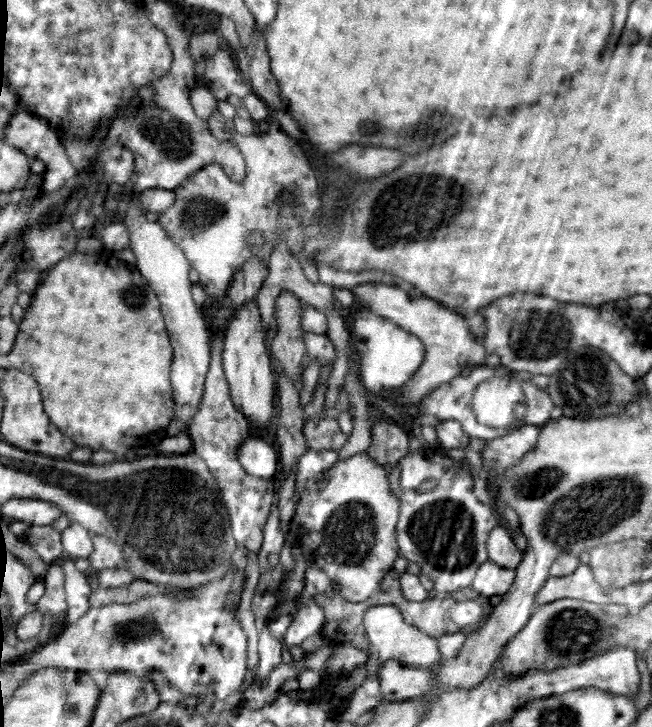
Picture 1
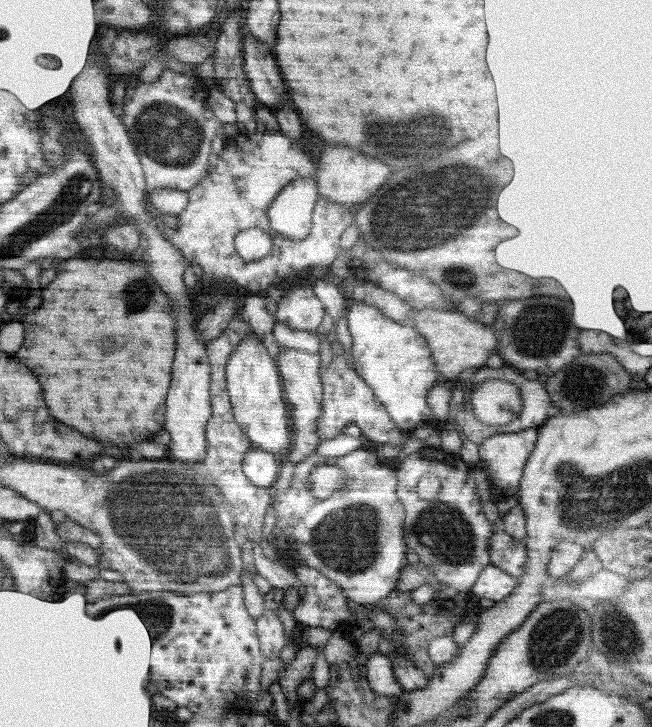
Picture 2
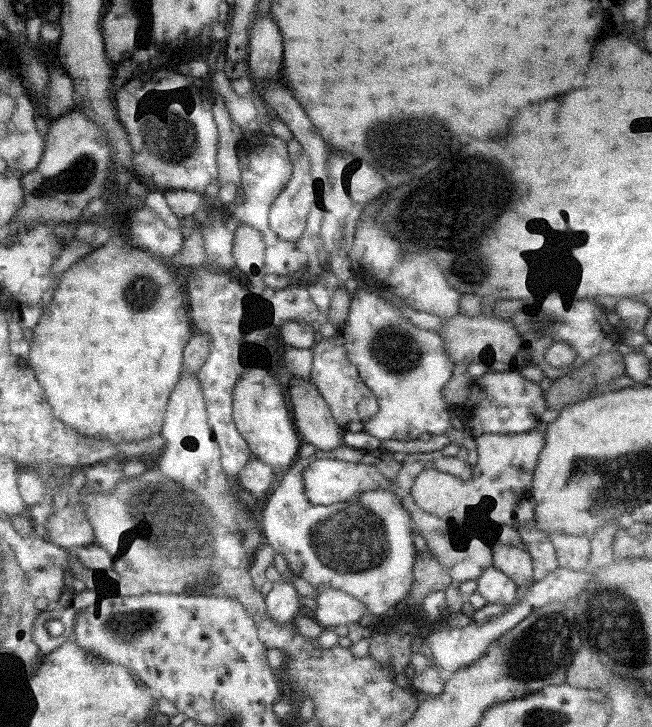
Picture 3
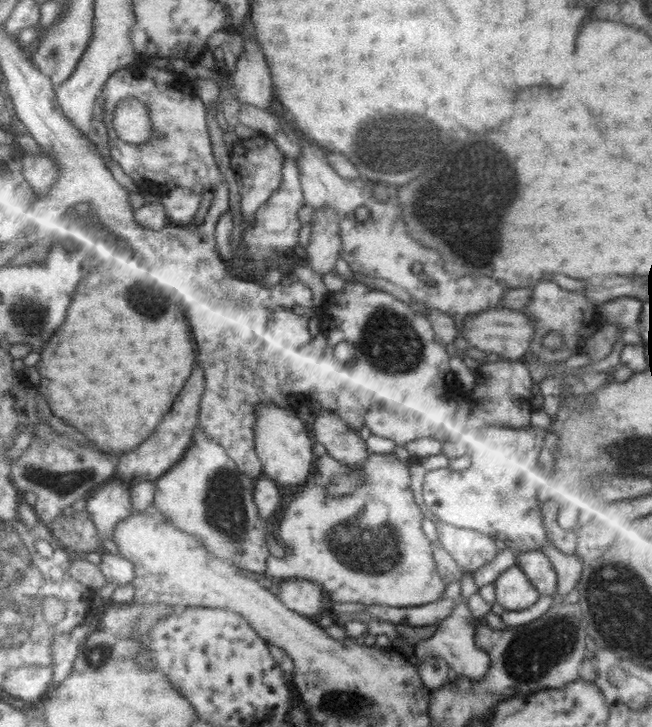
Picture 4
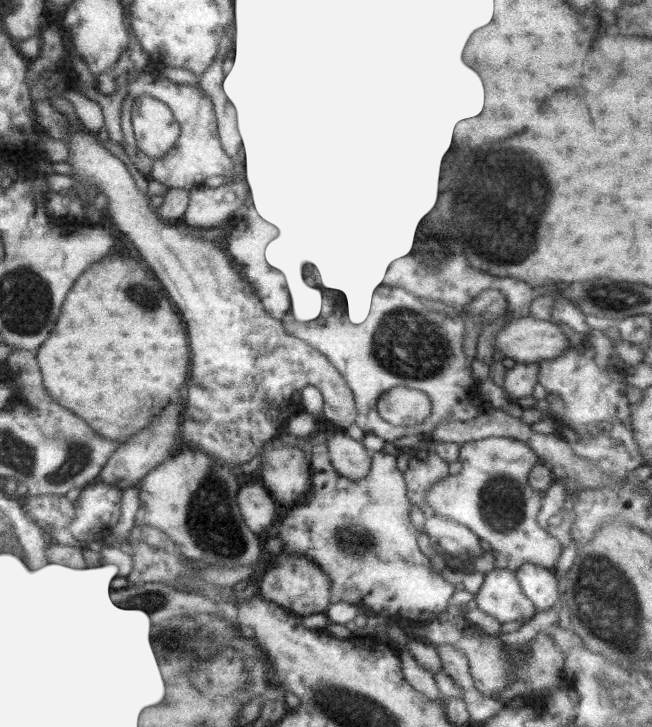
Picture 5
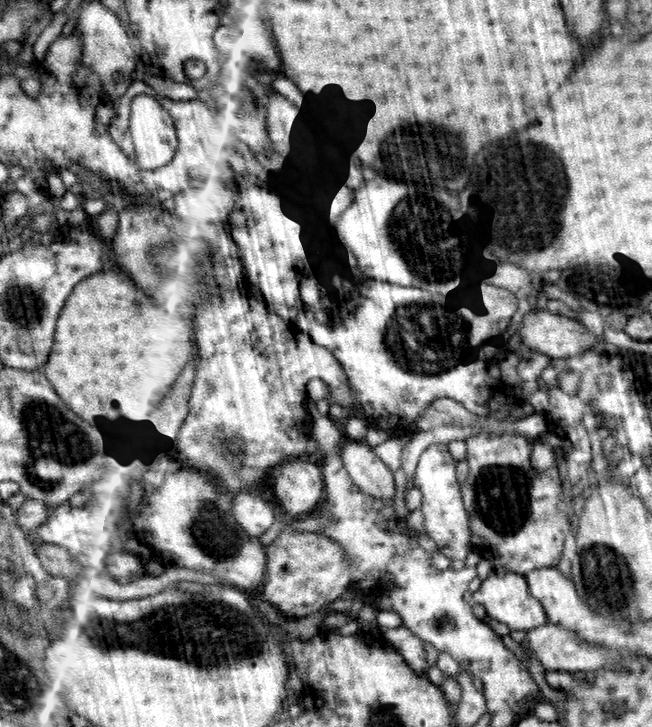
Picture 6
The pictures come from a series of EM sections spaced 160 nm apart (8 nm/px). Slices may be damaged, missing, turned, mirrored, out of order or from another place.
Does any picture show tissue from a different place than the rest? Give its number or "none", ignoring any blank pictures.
none

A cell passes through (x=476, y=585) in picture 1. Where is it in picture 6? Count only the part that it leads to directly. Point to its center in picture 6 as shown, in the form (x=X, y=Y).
(x=505, y=597)

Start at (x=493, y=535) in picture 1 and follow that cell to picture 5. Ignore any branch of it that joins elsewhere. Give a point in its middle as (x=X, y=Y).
(x=539, y=586)

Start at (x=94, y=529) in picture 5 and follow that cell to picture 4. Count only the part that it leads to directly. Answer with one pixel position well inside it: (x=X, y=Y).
(x=108, y=505)

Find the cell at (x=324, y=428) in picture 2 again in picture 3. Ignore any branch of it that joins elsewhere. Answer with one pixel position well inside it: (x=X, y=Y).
(x=350, y=400)

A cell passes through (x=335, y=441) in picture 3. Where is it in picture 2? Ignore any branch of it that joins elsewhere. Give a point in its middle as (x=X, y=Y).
(x=304, y=391)

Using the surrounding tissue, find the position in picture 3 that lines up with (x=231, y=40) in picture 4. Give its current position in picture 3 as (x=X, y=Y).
(x=247, y=42)

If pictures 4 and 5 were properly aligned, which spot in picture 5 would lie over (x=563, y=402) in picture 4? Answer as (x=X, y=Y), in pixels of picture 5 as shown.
(x=569, y=412)

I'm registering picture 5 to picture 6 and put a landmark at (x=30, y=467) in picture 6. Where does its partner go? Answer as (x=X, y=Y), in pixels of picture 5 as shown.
(x=31, y=462)

